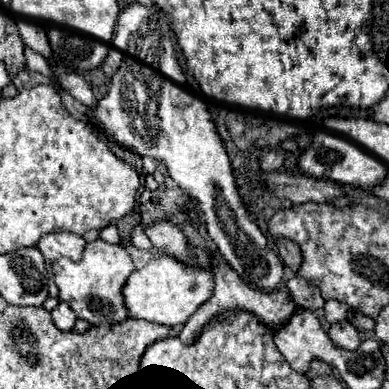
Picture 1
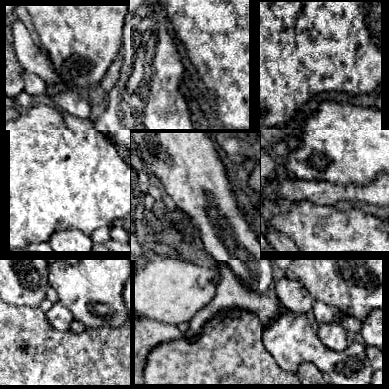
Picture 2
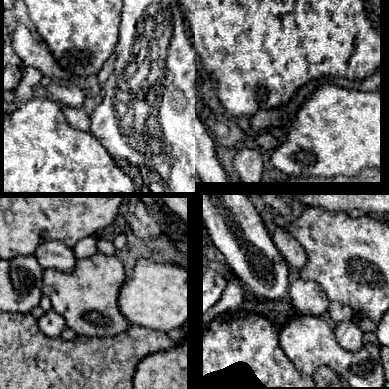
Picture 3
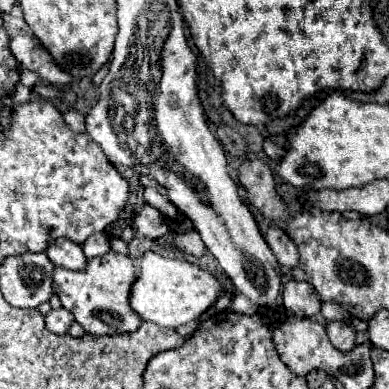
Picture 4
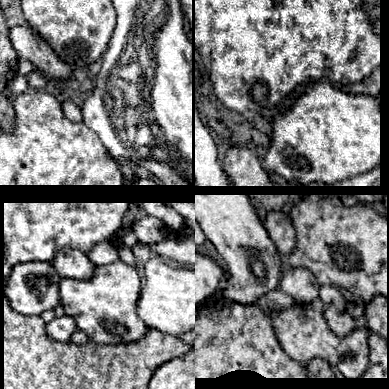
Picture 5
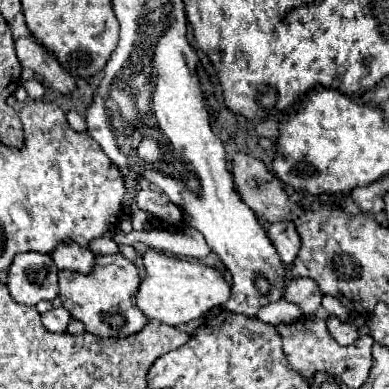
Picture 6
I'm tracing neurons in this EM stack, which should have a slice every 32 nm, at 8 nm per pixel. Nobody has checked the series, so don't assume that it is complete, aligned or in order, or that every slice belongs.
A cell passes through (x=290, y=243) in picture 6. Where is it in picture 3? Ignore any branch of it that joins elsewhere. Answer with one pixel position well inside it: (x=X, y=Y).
(x=293, y=252)

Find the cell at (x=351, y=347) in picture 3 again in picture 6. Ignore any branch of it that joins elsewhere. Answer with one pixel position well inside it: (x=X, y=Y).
(x=344, y=333)

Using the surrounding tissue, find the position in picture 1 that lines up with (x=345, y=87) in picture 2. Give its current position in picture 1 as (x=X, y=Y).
(x=347, y=100)

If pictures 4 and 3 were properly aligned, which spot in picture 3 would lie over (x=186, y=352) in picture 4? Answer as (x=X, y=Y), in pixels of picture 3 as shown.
(x=178, y=355)

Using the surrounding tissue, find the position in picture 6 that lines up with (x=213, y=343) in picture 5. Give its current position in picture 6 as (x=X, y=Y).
(x=215, y=355)

